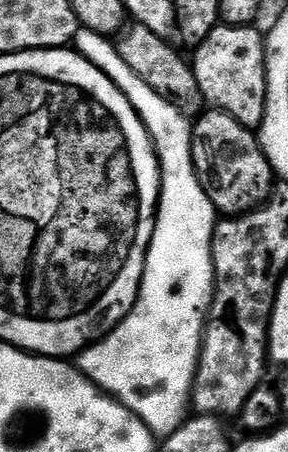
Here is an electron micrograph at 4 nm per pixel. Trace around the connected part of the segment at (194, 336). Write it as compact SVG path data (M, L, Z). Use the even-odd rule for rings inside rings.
M84 28L75 33L74 49L89 64L93 64L133 104L141 124L149 132L151 142L155 146L155 154L159 157L161 185L159 187L159 208L155 215L155 231L147 249L147 259L143 269L143 283L139 285L139 299L127 313L127 318L114 332L108 334L102 342L95 342L78 355L77 368L90 382L94 382L104 394L114 396L123 405L128 406L135 415L150 428L156 436L166 436L177 432L189 417L189 407L193 402L195 389L195 372L199 369L199 351L203 348L203 331L207 324L207 315L211 308L211 300L215 296L215 269L211 255L211 241L217 221L215 205L209 200L201 180L195 175L193 164L193 148L191 135L193 122L188 115L181 113L165 96L157 96L125 60L121 60L118 45L110 37L98 35L97 32Z

